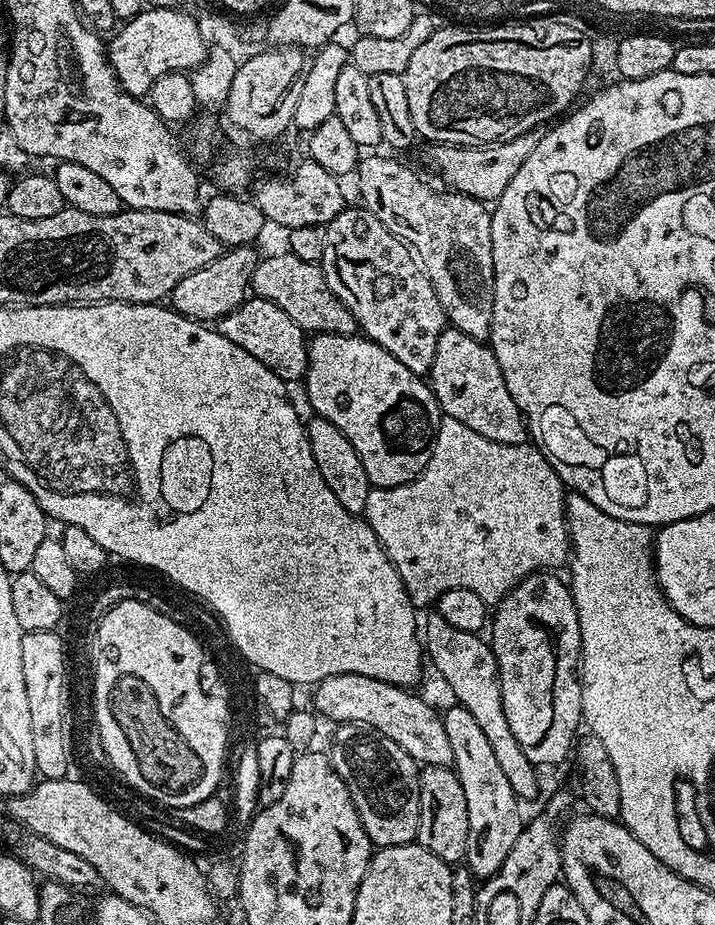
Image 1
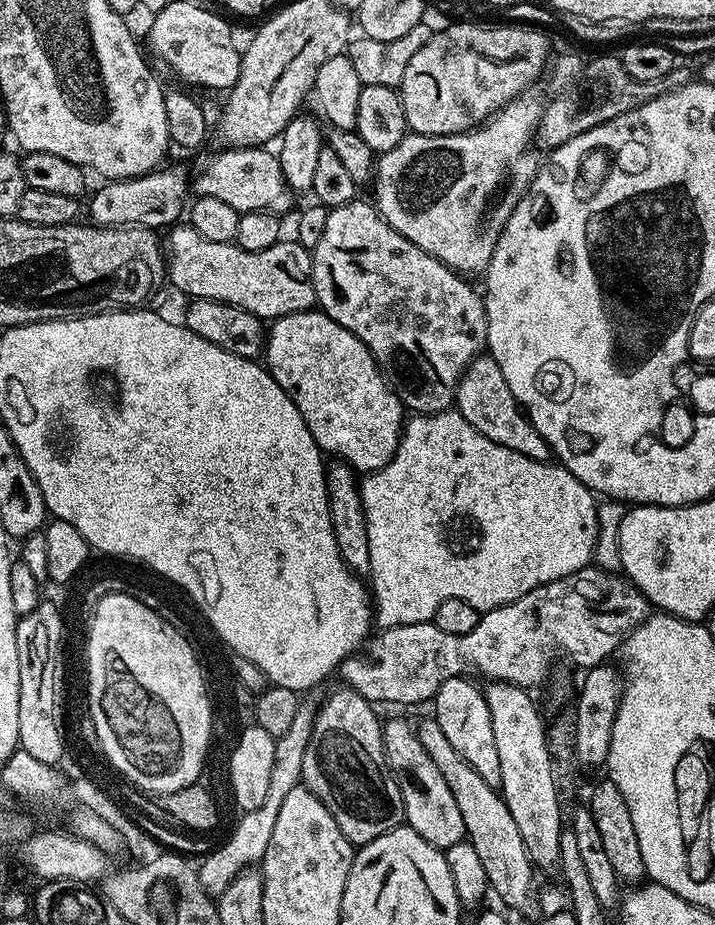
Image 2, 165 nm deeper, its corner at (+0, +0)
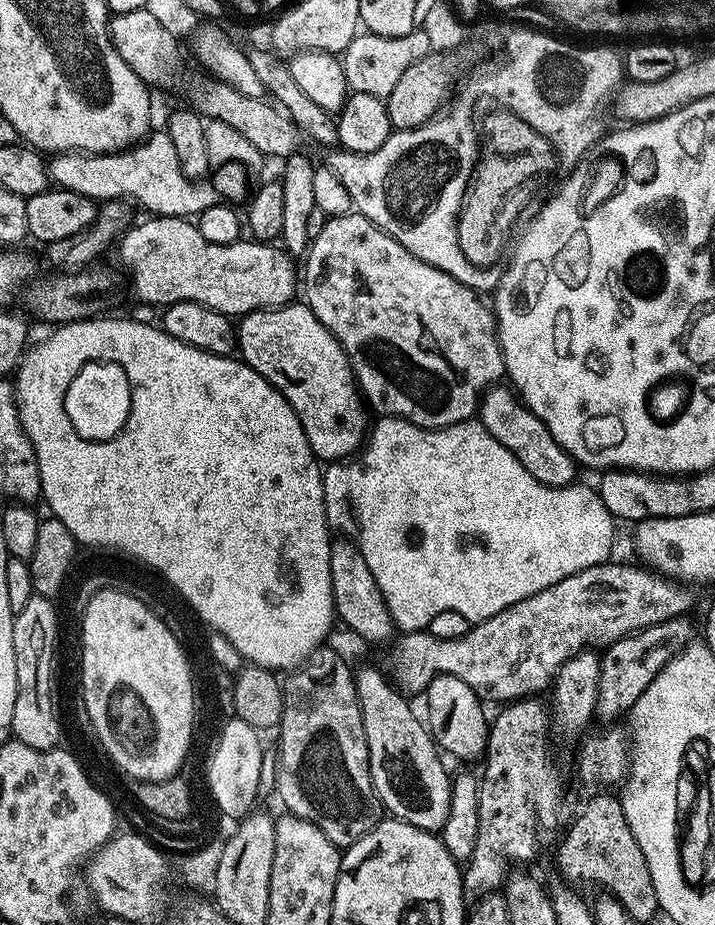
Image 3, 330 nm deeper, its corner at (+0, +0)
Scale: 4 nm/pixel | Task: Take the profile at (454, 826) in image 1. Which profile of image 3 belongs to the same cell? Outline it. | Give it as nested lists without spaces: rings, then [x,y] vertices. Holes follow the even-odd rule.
[[[356,668],[356,697],[362,710],[362,726],[366,730],[368,747],[368,769],[372,785],[381,805],[388,808],[393,817],[406,821],[410,826],[418,826],[427,832],[439,833],[450,814],[450,790],[452,781],[449,769],[442,766],[441,751],[432,739],[431,731],[425,721],[416,717],[416,712],[404,701],[404,696],[376,668]]]

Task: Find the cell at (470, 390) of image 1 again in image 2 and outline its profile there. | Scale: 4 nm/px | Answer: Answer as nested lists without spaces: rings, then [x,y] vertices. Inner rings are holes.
[[[490,354],[476,356],[468,363],[467,370],[456,383],[454,408],[462,414],[462,418],[466,418],[466,422],[470,422],[470,426],[474,426],[474,430],[486,434],[486,438],[510,450],[518,450],[518,454],[526,454],[526,458],[543,461],[549,459],[548,444],[522,411],[510,386],[506,386],[506,378],[502,378],[502,370],[498,370],[498,362],[494,362]]]

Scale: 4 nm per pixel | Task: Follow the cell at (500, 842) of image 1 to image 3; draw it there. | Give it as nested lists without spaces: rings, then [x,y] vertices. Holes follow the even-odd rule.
[[[438,675],[430,681],[426,689],[428,696],[428,716],[426,724],[441,752],[453,752],[457,761],[464,762],[474,756],[483,757],[488,746],[489,717],[484,717],[485,705],[474,689],[461,679],[451,675]]]

